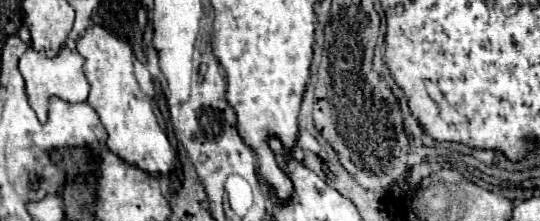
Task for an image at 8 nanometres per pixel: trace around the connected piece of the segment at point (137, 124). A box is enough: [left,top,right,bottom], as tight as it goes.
[76,25,176,177]

